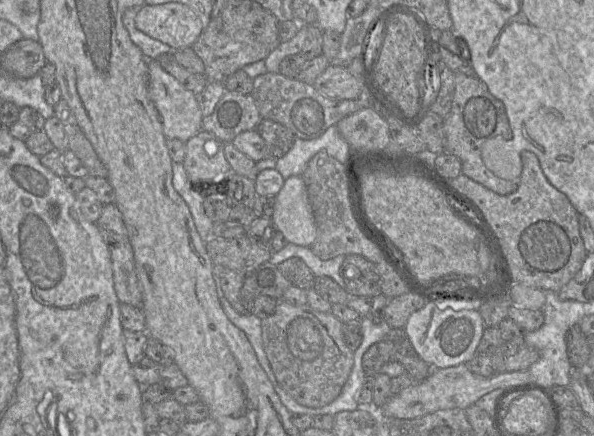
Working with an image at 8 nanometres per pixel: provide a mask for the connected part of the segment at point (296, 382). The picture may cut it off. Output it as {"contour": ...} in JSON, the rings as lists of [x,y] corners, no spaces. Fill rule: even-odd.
{"contour":[[[279,300],[275,312],[262,320],[263,349],[279,386],[297,403],[320,408],[333,402],[341,393],[354,364],[354,353],[344,342],[343,324],[331,312],[320,312],[308,304],[294,306]]]}

